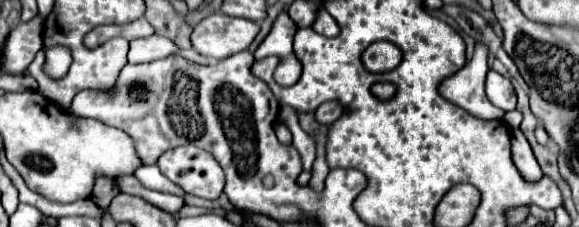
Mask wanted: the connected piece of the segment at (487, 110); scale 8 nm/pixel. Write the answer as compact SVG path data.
M476 45L474 57L470 63L464 65L458 73L446 77L440 83L440 95L458 107L464 107L472 115L478 115L480 119L502 119L504 111L494 107L486 93L484 93L484 81L488 73L488 49L484 45Z

